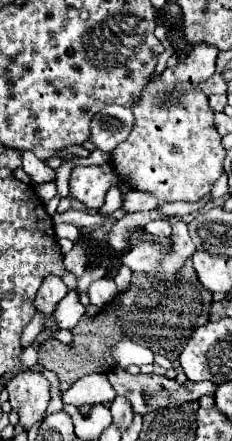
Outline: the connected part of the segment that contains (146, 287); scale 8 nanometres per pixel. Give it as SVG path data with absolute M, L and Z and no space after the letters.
M184 262L184 266L180 268L180 274L176 274L176 278L172 278L172 280L176 280L176 282L160 282L160 278L152 278L152 274L132 274L130 288L126 292L120 292L112 300L112 304L108 304L106 308L102 308L94 318L88 316L88 314L82 316L82 322L78 326L74 326L74 330L72 330L72 334L74 334L72 344L66 346L66 344L62 344L58 340L46 342L40 348L38 364L42 364L46 370L56 372L56 376L60 380L60 390L64 392L78 378L82 378L86 374L92 374L92 372L110 372L116 366L116 362L112 360L112 346L126 336L126 338L136 340L138 344L144 344L152 352L158 352L162 356L166 356L174 364L174 370L178 372L176 380L184 382L186 378L182 376L182 366L178 362L178 352L186 344L184 338L188 338L198 326L202 326L202 324L208 322L208 312L210 312L210 306L212 306L212 294L200 286L200 282L196 278L196 272L192 268L192 262Z

